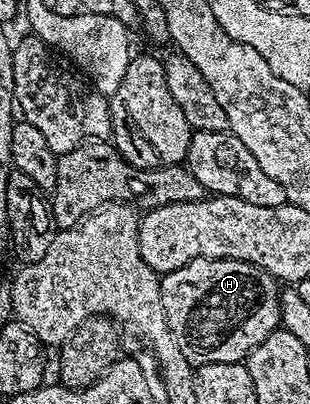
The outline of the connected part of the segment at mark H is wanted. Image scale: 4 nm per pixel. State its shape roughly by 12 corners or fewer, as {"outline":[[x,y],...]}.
{"outline":[[243,260],[161,278],[194,368],[244,363],[281,326],[277,279]]}

